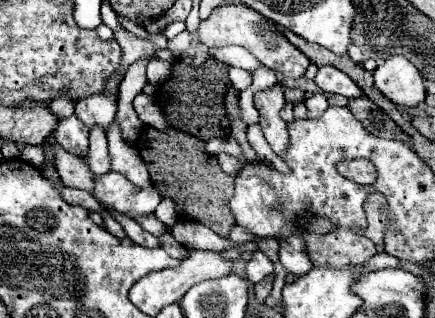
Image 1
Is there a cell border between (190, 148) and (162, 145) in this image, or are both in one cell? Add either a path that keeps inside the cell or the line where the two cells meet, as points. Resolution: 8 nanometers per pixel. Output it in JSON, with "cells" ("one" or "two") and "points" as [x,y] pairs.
{"cells":"one","points":[[177,152]]}

